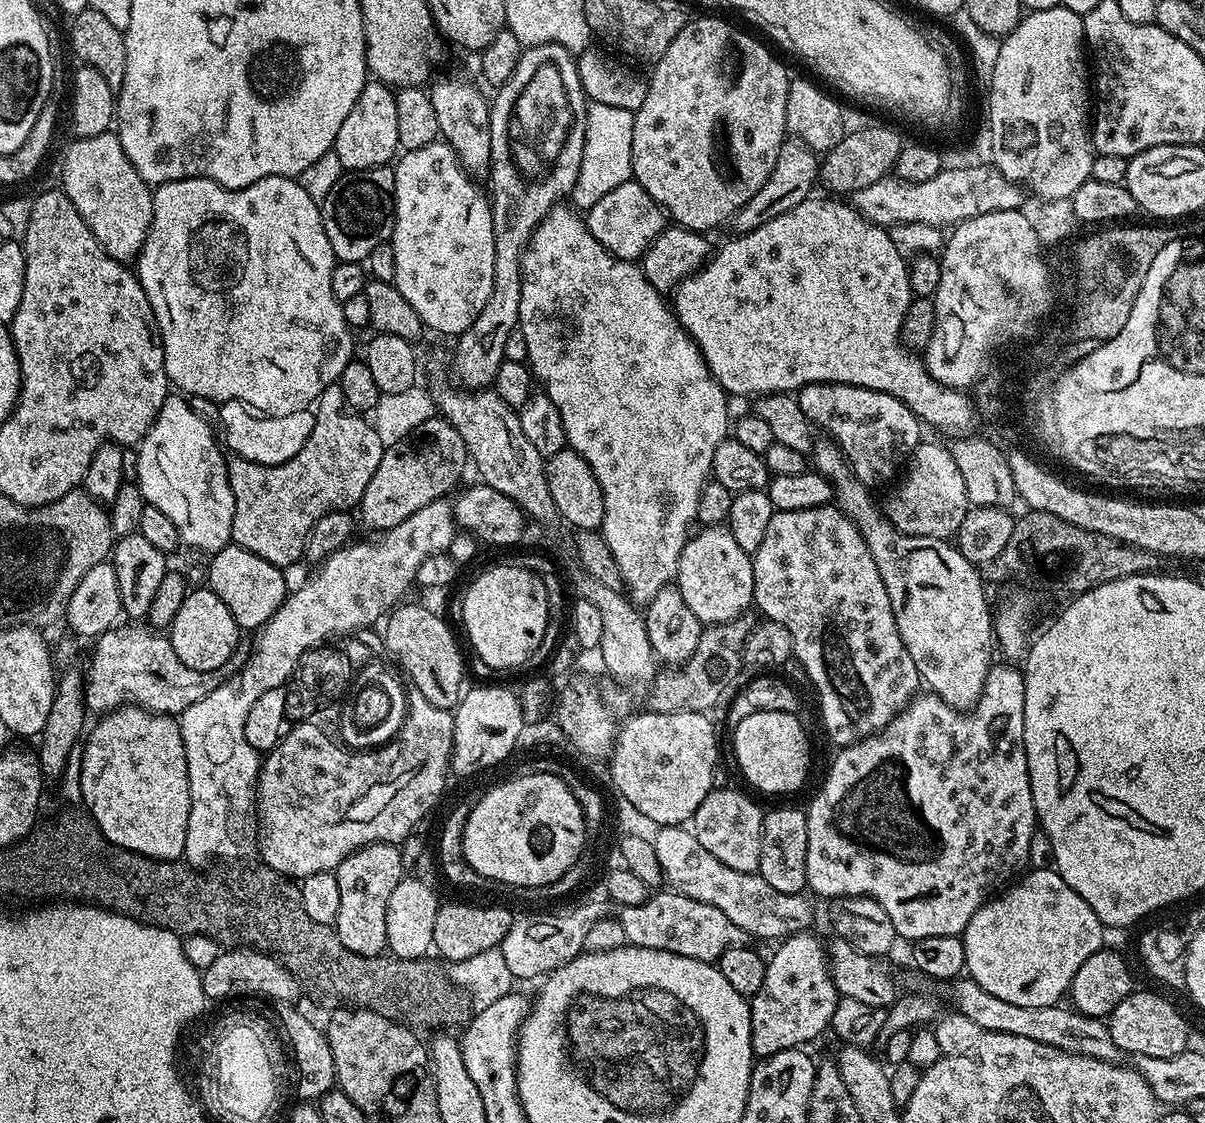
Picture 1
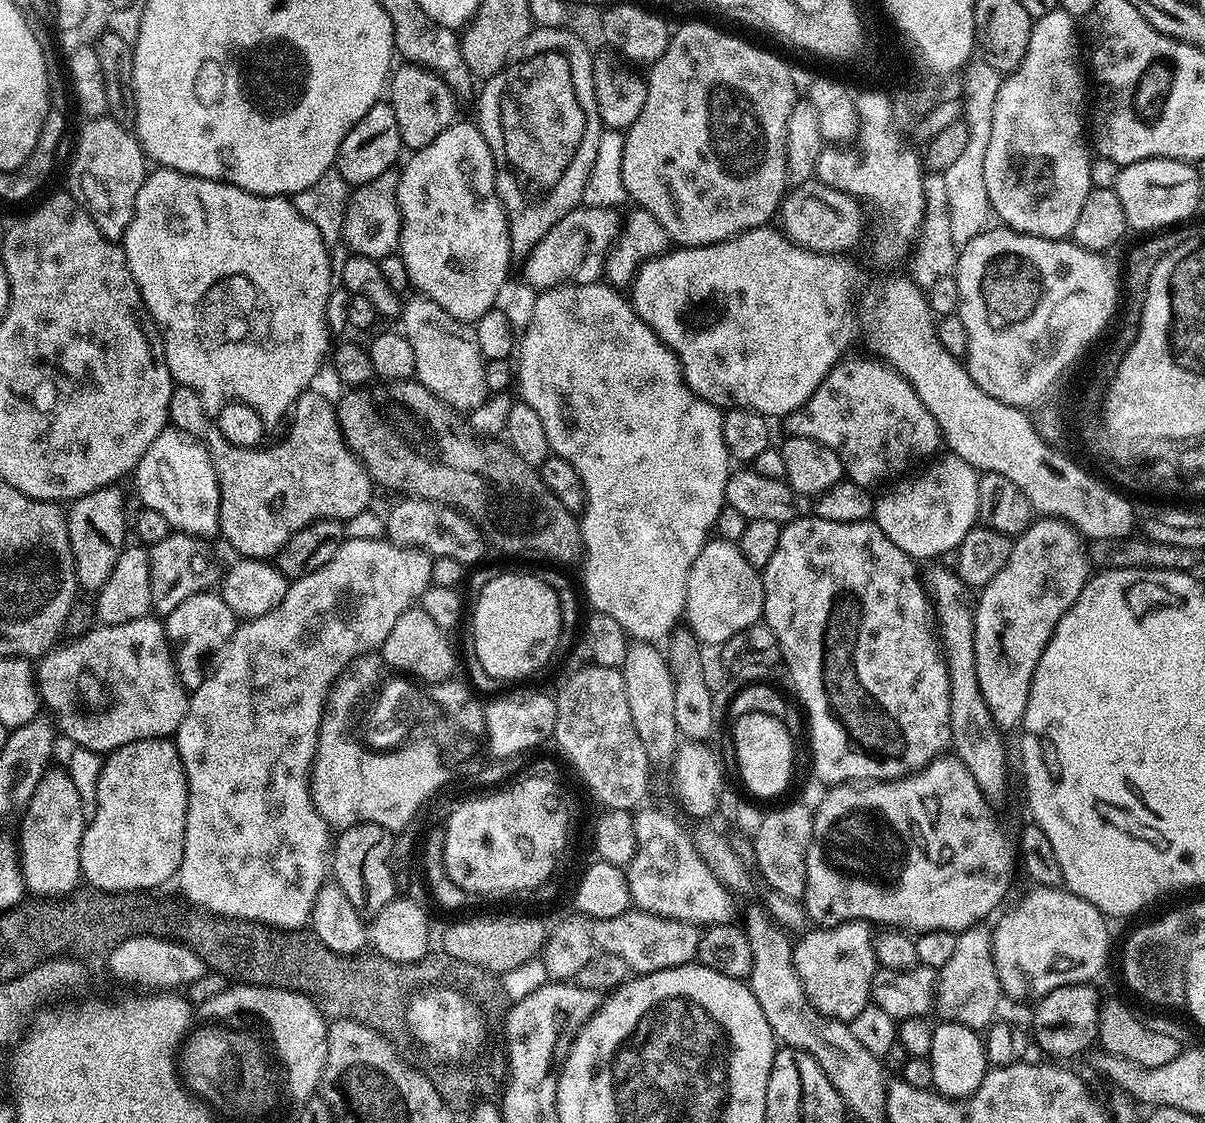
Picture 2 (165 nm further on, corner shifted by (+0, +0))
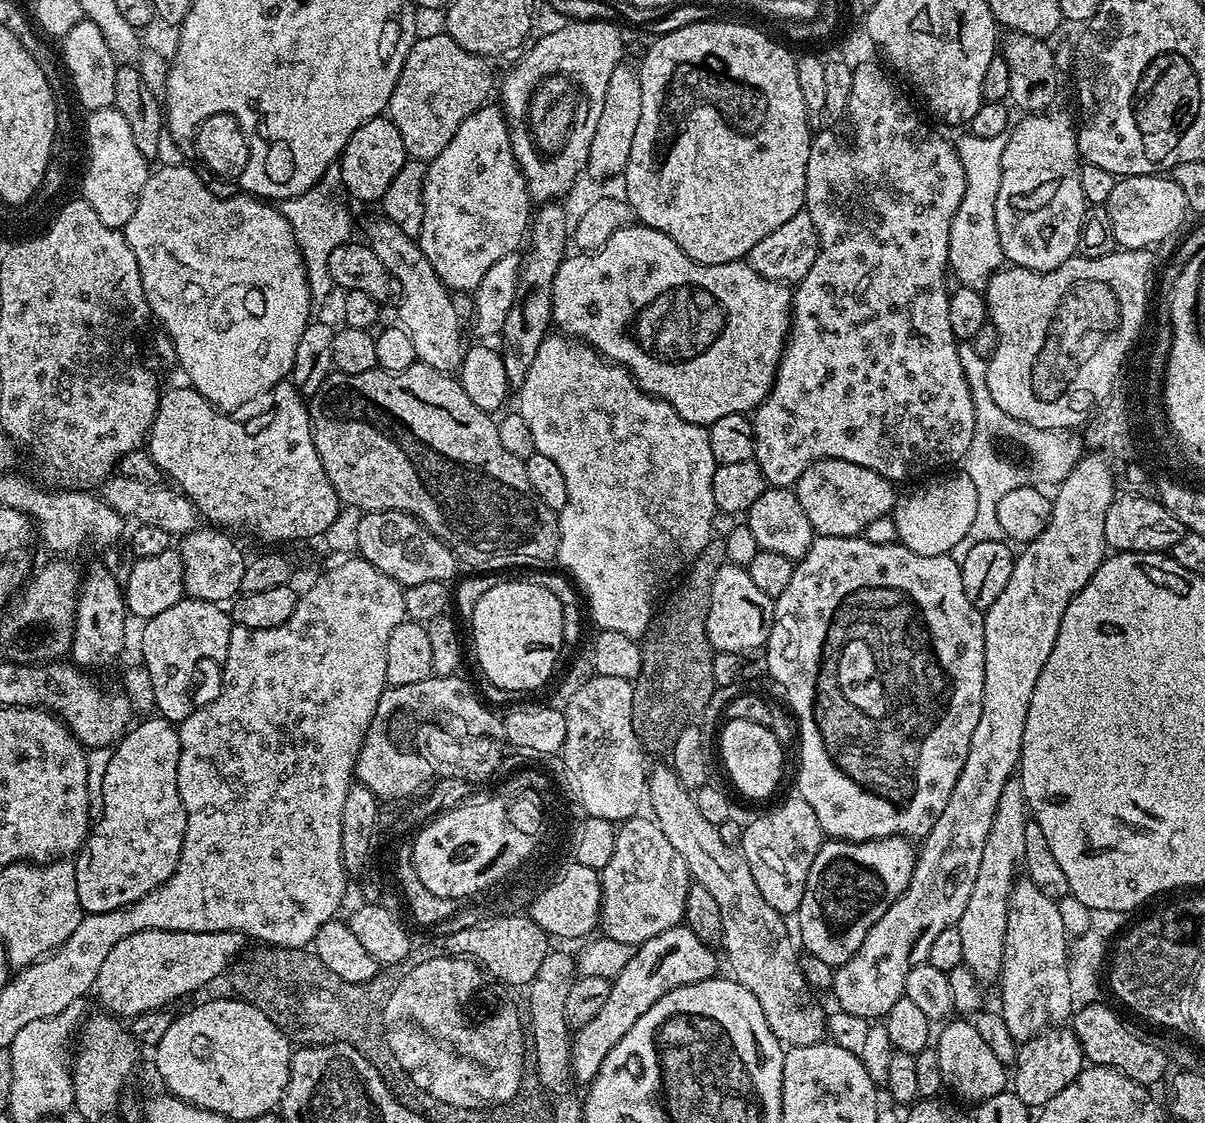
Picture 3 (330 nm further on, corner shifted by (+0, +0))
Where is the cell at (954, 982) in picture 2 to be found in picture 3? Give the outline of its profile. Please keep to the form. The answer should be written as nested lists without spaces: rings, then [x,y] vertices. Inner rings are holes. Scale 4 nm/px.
[[[1013,778],[1002,786],[1002,798],[998,798],[998,810],[994,810],[994,826],[986,834],[986,846],[982,846],[982,863],[978,866],[978,878],[974,878],[973,893],[966,902],[957,928],[961,935],[964,964],[982,982],[995,981],[1000,974],[1002,954],[1005,950],[1006,914],[1009,912],[1009,896],[1012,885],[1018,879],[1018,862],[1024,859],[1026,826],[1030,819],[1028,803],[1024,801],[1022,782]]]

